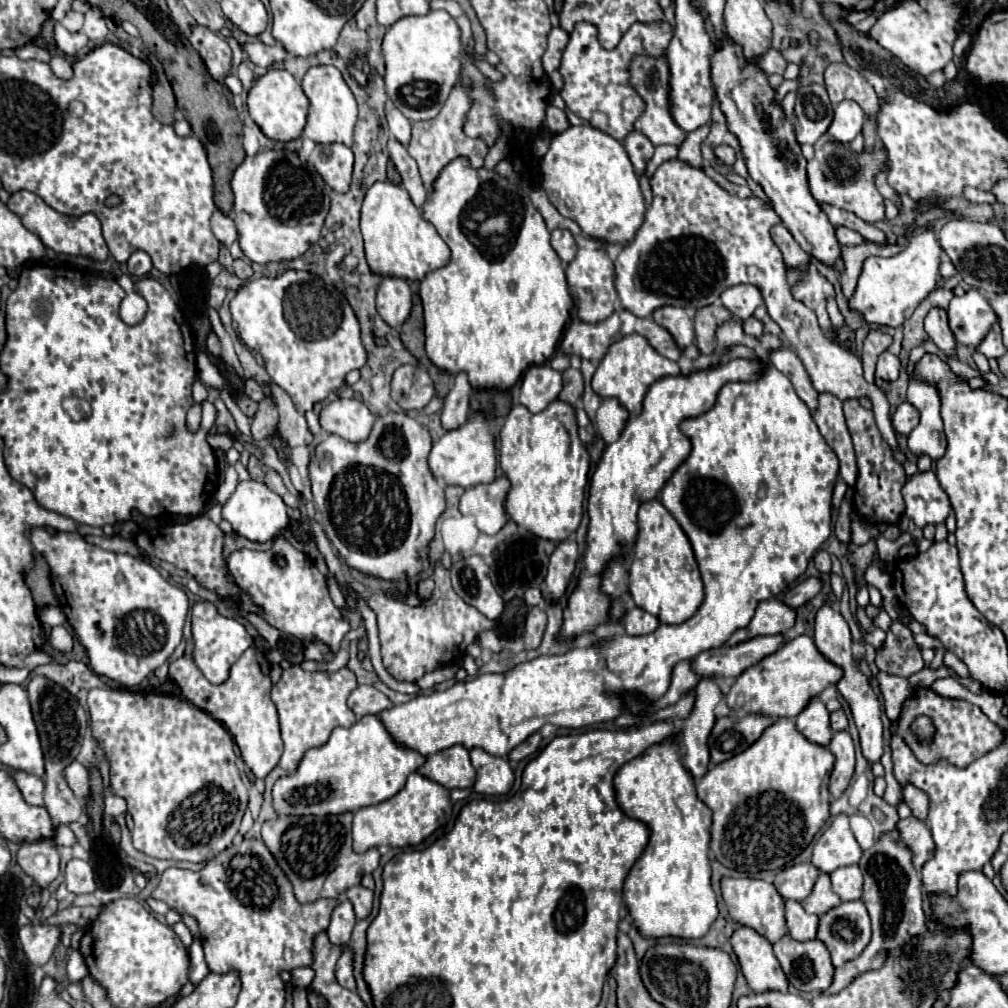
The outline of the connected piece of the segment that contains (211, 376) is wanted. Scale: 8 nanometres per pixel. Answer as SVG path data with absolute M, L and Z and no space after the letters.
M200 352L200 354L196 356L196 366L198 366L198 376L200 376L200 380L202 380L204 384L214 386L214 388L222 388L222 376L220 376L218 368L210 362L208 354Z

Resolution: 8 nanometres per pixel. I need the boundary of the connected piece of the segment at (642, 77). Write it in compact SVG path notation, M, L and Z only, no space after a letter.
M638 56L636 58L636 78L632 78L632 86L646 102L646 110L638 118L636 130L642 132L654 146L660 146L660 144L680 146L684 142L686 134L676 126L676 122L672 120L670 110L668 110L668 64L666 64L666 58L648 58L648 56L640 58Z

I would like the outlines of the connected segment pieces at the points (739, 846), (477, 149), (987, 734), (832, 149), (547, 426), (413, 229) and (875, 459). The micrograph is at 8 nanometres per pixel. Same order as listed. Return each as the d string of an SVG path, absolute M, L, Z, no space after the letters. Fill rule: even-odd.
M790 718L776 720L750 748L712 766L696 790L712 810L710 848L716 860L748 874L792 864L830 816L828 780L832 768L830 748L810 742Z
M456 82L456 86L450 92L450 98L446 100L446 104L438 112L438 116L434 116L432 120L422 120L422 122L412 124L412 140L408 144L408 152L418 162L418 168L420 168L422 180L424 180L424 188L428 190L428 194L432 194L432 184L436 182L436 176L440 176L444 166L448 162L452 162L454 158L466 156L466 158L470 158L472 166L476 166L476 168L480 168L484 164L484 158L488 154L488 144L484 144L484 140L480 140L480 138L464 136L464 120L466 120L470 108L472 108L470 88L464 86L462 82Z
M916 690L904 702L902 714L900 714L898 734L906 740L906 744L912 748L912 752L916 754L916 758L920 762L934 764L940 758L946 758L956 766L968 766L972 760L986 754L990 748L996 748L1000 738L1002 738L1000 728L996 728L996 724L990 722L988 716L978 706L974 706L974 704L970 704L966 700L942 698L942 696L934 694L932 690ZM918 716L928 716L932 720L932 724L936 726L936 736L932 740L928 740L928 742L922 742L922 740L914 738L912 722Z
M826 138L822 140L814 158L808 162L810 192L820 204L832 204L840 210L856 214L866 222L884 220L884 198L874 186L874 174L878 172L878 168L884 168L884 162L886 154L880 150L874 150L872 154L852 154L848 146ZM876 154L880 154L880 158Z
M554 400L540 414L530 414L518 404L506 416L500 440L500 466L510 480L510 492L504 504L508 520L556 544L572 538L582 520L582 500L590 466L586 446L578 438L574 408L562 400Z
M390 180L376 182L368 188L362 204L360 230L364 236L368 266L372 272L380 272L382 276L390 274L408 280L422 280L428 272L448 264L450 248L446 242L440 238L436 228L424 220L422 210L412 204L408 190Z
M846 400L844 402L844 416L850 430L850 436L854 440L854 450L858 458L858 480L854 486L854 510L872 524L888 522L896 524L900 516L904 514L904 500L900 494L902 484L906 482L906 474L900 462L894 460L892 448L884 444L884 438L880 436L880 430L876 428L876 420L872 416L872 410L862 408L858 400Z

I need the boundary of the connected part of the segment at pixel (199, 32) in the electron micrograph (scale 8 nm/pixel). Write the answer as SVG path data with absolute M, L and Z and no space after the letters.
M196 26L190 34L190 42L200 52L212 78L222 82L222 78L230 72L232 64L232 50L226 40L204 26Z

